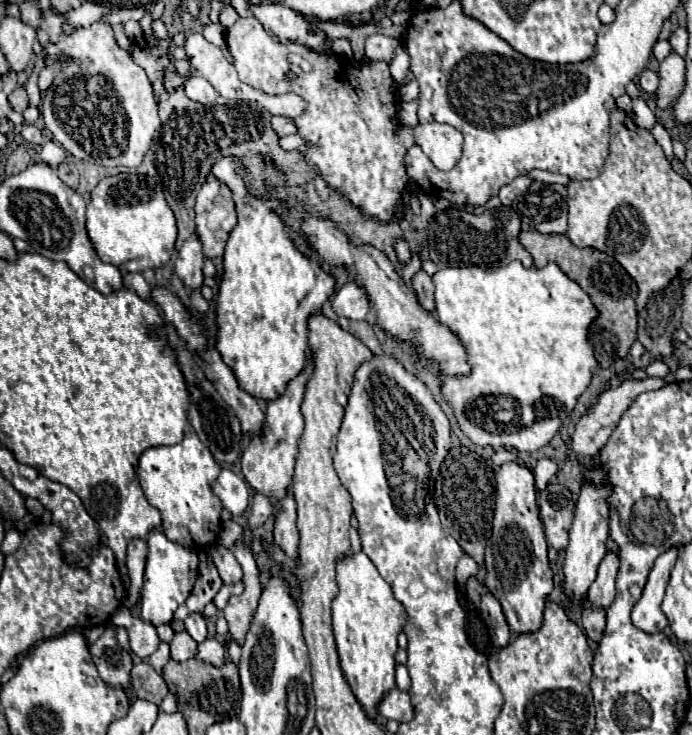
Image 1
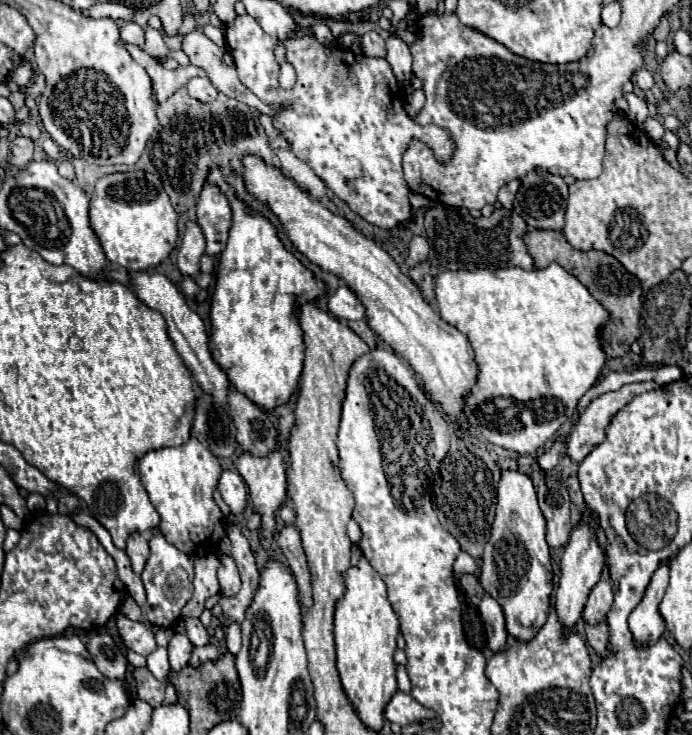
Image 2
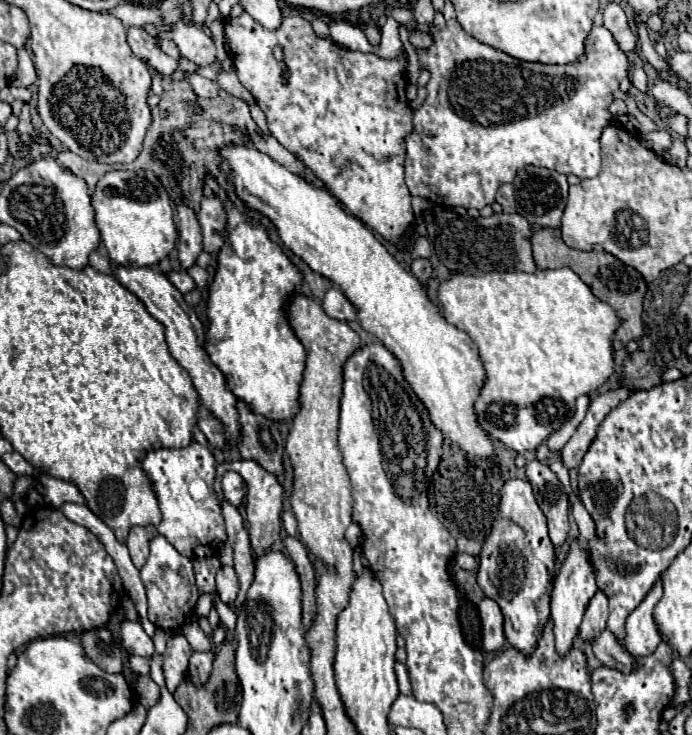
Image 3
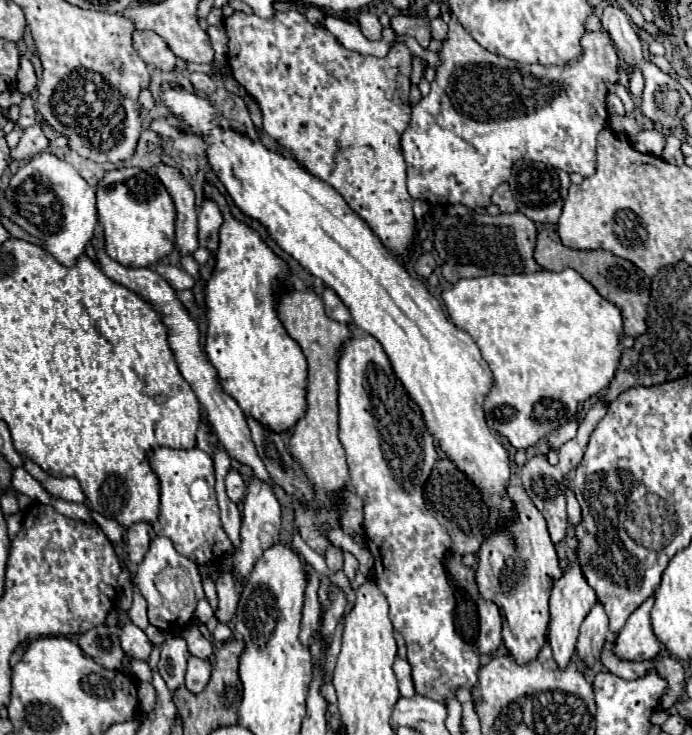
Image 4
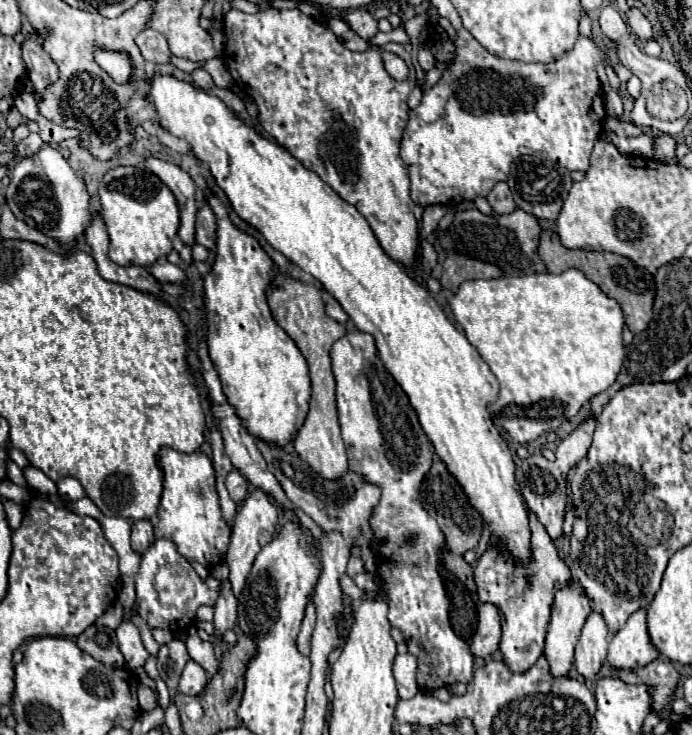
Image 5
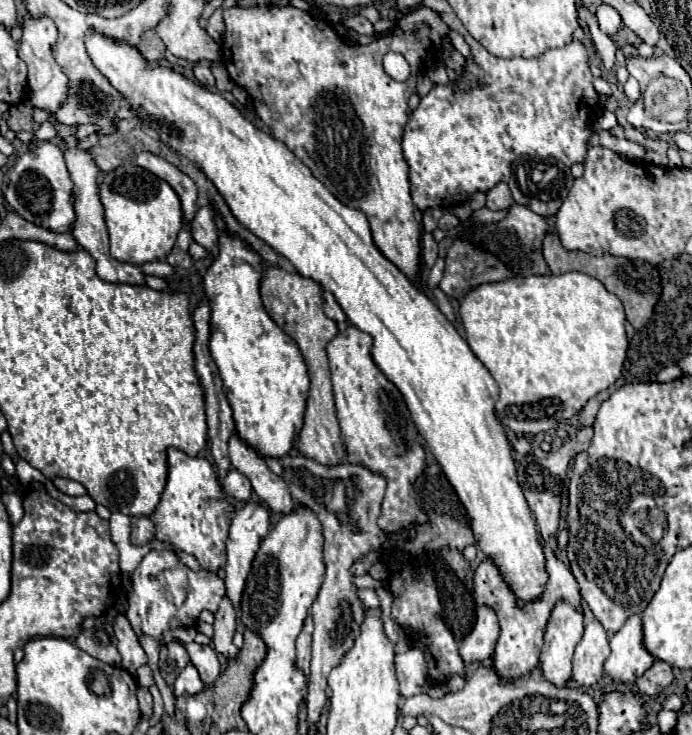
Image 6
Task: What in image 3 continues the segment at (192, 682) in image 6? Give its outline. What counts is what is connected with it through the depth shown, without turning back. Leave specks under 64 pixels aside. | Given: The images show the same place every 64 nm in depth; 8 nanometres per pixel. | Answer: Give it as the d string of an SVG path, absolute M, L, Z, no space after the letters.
M192 652L190 656L190 666L188 666L188 676L192 678L192 682L196 684L204 684L206 678L210 676L212 670L212 660L214 660L214 652Z

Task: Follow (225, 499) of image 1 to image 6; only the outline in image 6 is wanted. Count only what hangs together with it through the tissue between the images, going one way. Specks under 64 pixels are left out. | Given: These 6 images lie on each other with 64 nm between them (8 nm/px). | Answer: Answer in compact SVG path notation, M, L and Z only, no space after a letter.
M232 468L224 480L224 492L234 502L248 502L252 496L252 486L244 474Z

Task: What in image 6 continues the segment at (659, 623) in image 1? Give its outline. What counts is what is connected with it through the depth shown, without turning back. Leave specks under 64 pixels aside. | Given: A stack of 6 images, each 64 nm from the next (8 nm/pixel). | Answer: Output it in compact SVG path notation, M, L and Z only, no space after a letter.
M638 614L630 616L626 624L610 638L610 656L604 662L606 674L614 678L616 684L634 684L656 658L644 650L642 640L642 620Z

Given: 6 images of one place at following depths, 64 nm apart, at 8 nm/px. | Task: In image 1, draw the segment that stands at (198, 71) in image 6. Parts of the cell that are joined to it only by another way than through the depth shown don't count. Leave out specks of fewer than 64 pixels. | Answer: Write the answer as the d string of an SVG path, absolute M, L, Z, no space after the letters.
M194 76L194 78L188 78L186 84L184 84L184 90L186 90L186 96L194 102L200 102L200 104L212 104L216 98L218 98L218 92L212 88L212 84L208 80L204 80L202 76Z

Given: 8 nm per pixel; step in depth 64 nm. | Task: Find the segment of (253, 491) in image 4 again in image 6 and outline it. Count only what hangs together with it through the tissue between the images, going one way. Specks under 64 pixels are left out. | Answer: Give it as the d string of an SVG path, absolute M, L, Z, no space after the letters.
M248 500L244 504L242 510L238 510L232 518L232 526L230 526L230 536L228 536L228 542L226 542L226 550L228 550L228 560L226 560L226 578L224 578L224 584L226 584L226 596L232 600L232 604L238 608L240 606L240 598L242 598L242 590L244 590L244 584L246 584L246 576L250 574L250 568L252 568L252 560L256 556L256 550L260 548L262 538L268 534L272 526L272 512L260 504L260 502L252 502Z

